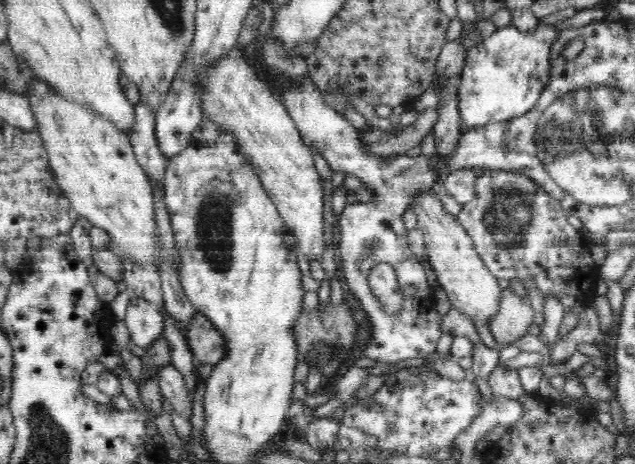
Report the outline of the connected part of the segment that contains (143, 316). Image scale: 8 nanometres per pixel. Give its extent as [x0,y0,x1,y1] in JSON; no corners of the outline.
[123,298,163,349]

